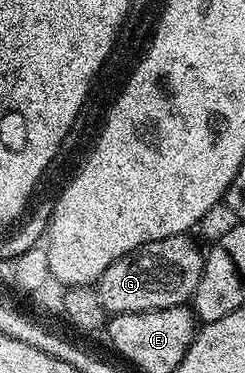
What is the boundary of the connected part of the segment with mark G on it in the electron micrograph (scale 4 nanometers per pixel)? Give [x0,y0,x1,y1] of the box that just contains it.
[94,235,205,313]

